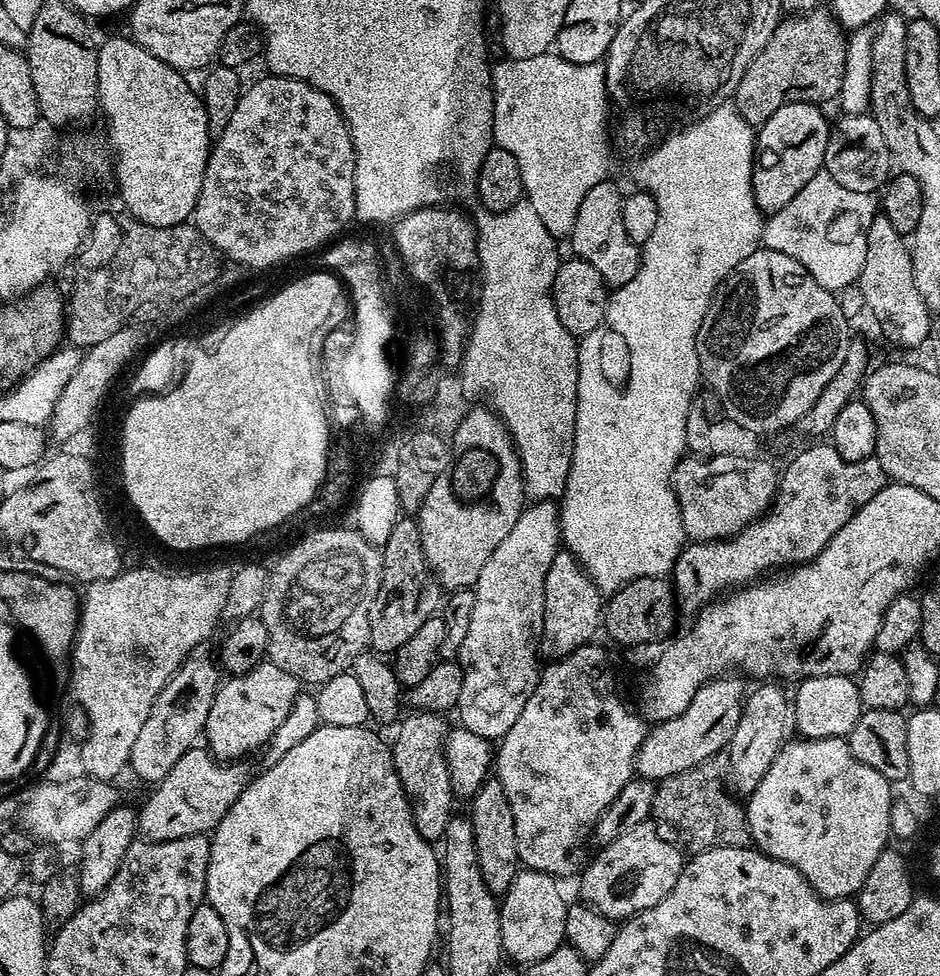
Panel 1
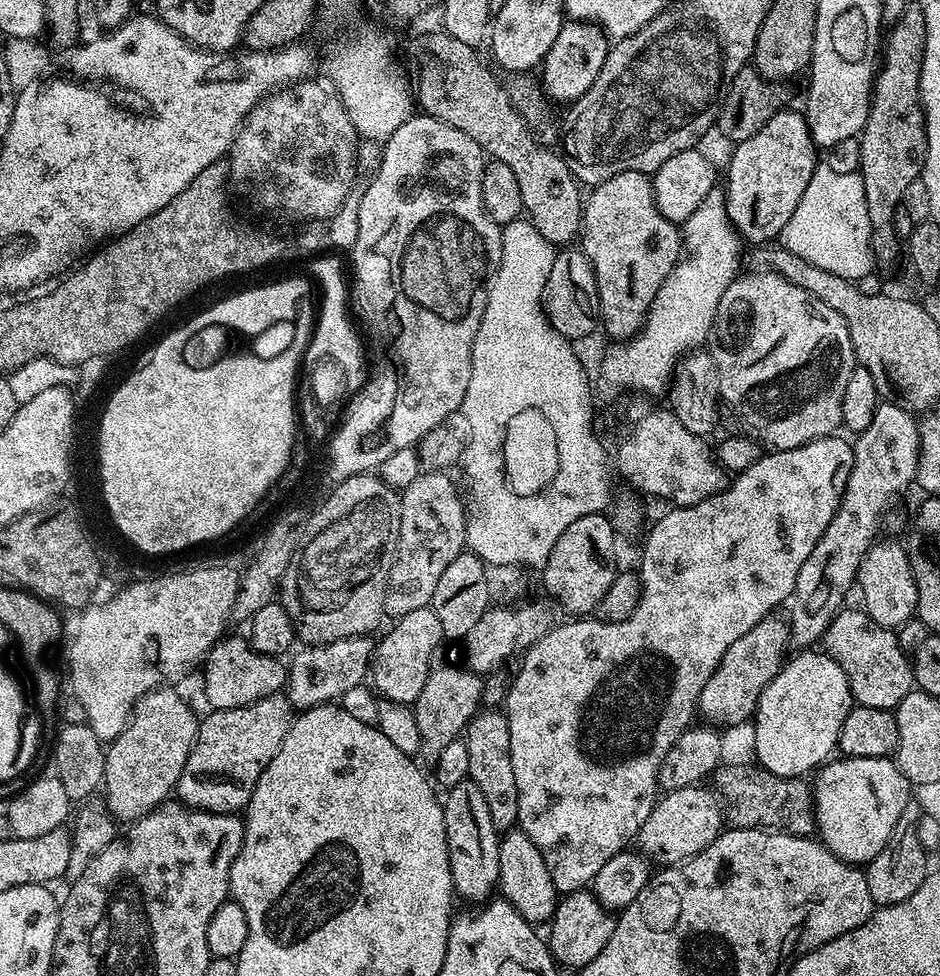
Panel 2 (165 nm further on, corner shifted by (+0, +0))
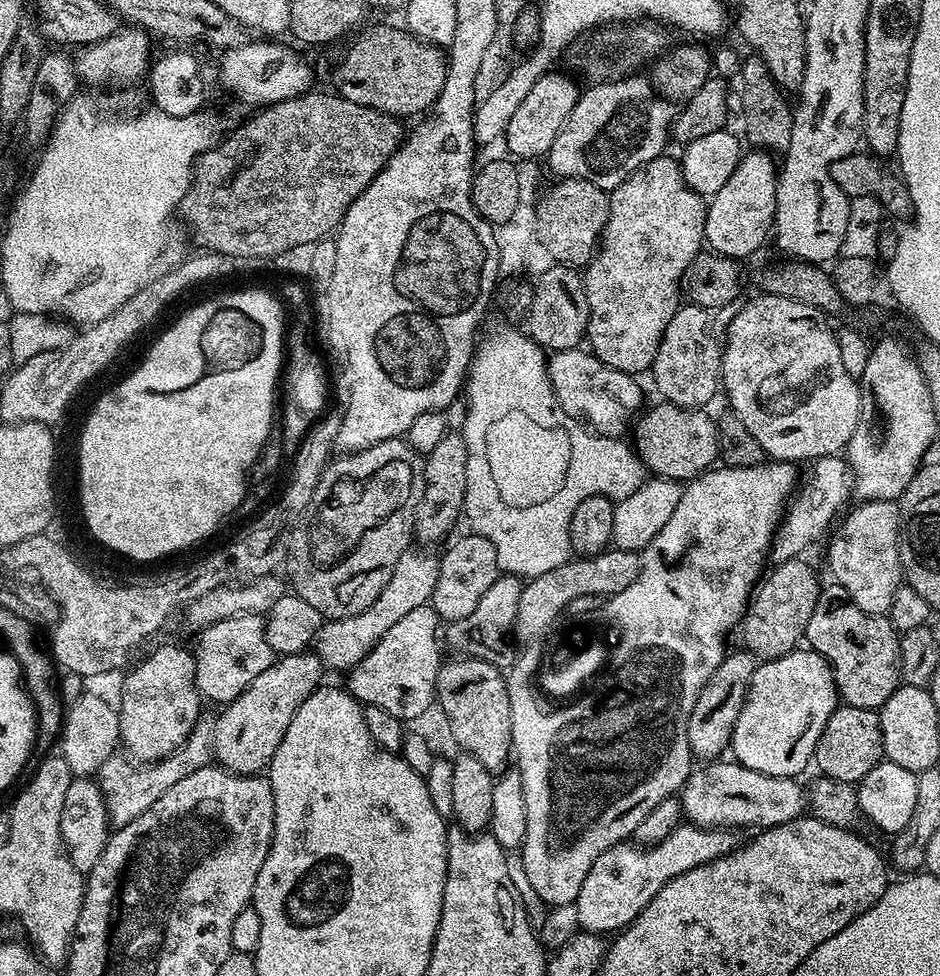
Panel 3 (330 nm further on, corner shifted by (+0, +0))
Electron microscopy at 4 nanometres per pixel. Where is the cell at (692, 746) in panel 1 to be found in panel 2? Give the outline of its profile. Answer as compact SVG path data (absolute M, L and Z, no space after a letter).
M773 614L767 616L754 630L746 630L730 650L722 658L722 662L714 670L710 682L702 688L700 702L698 705L699 715L705 716L707 723L712 726L721 726L720 724L740 724L743 720L751 721L756 715L756 707L770 682L780 673L781 668L786 663L786 657L790 652L790 624L787 619L779 620L779 615Z

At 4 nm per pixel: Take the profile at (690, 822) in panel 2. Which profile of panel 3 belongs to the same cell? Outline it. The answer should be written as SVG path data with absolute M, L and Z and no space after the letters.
M720 758L703 766L693 767L688 781L679 792L682 816L689 824L700 828L763 830L801 819L806 812L806 788L799 779L790 776L758 774L737 764L735 759Z

